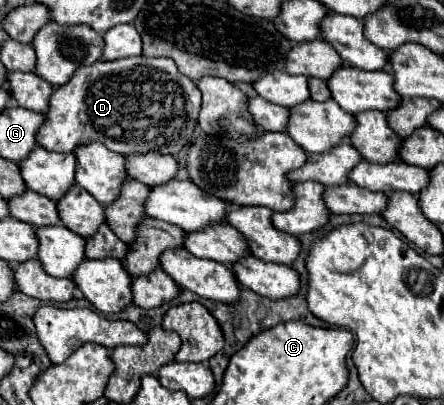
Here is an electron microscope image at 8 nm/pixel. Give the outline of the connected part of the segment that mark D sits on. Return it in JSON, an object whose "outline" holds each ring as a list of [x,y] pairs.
{"outline":[[[120,58],[76,70],[76,76],[54,88],[44,124],[36,132],[38,146],[52,152],[74,152],[82,142],[98,140],[122,156],[158,150],[176,154],[194,138],[202,94],[196,84],[178,72],[170,58]]]}

